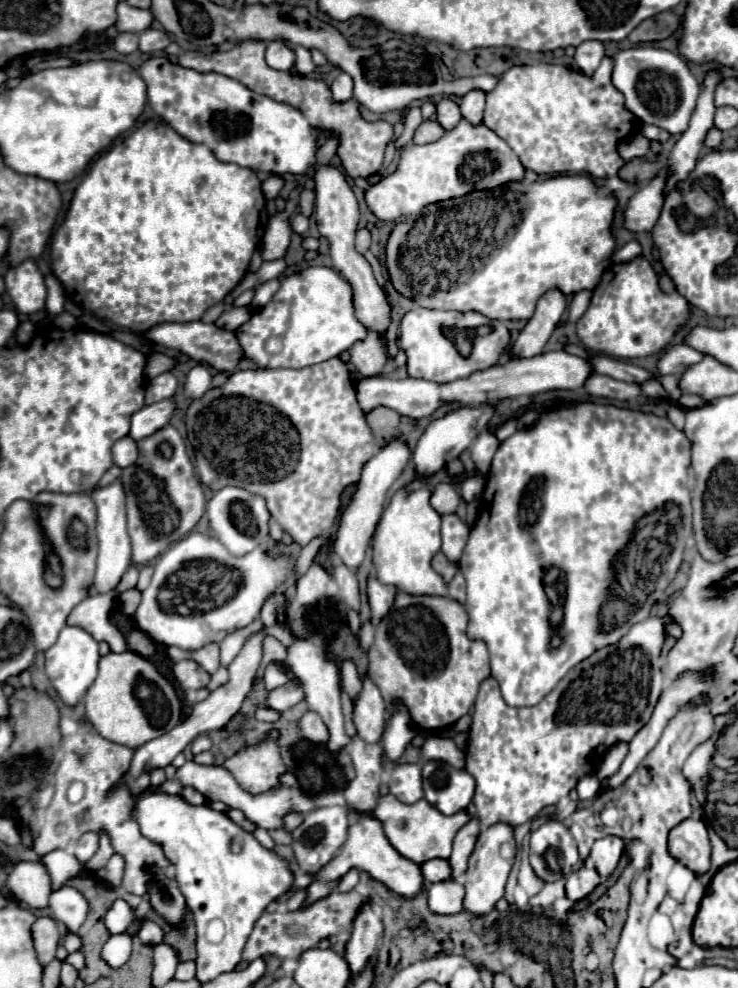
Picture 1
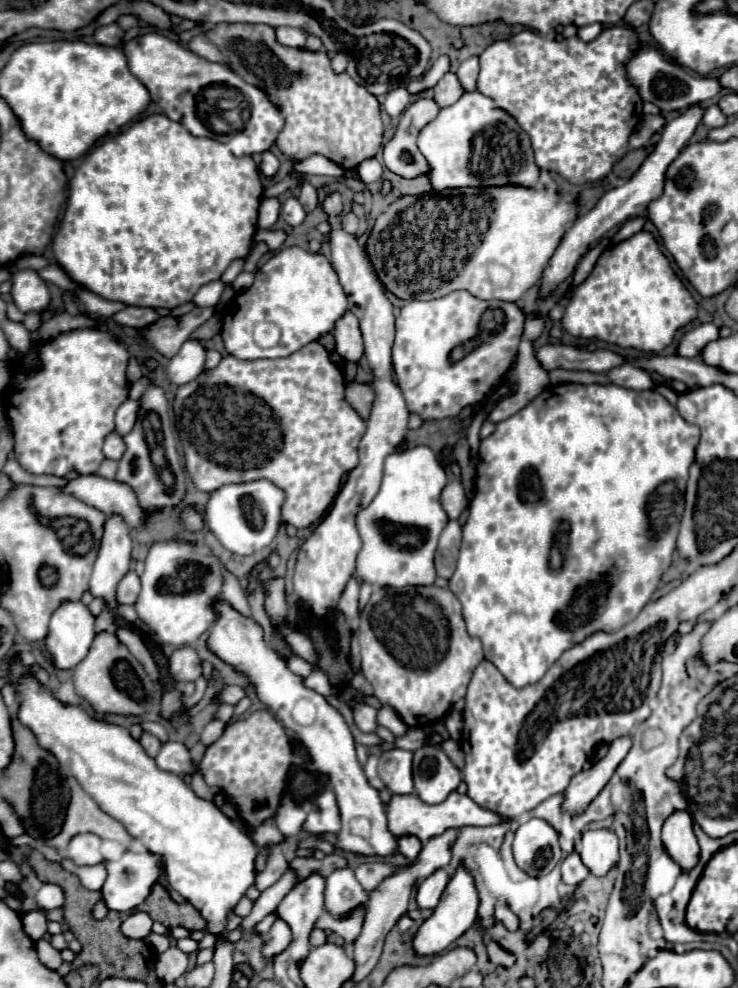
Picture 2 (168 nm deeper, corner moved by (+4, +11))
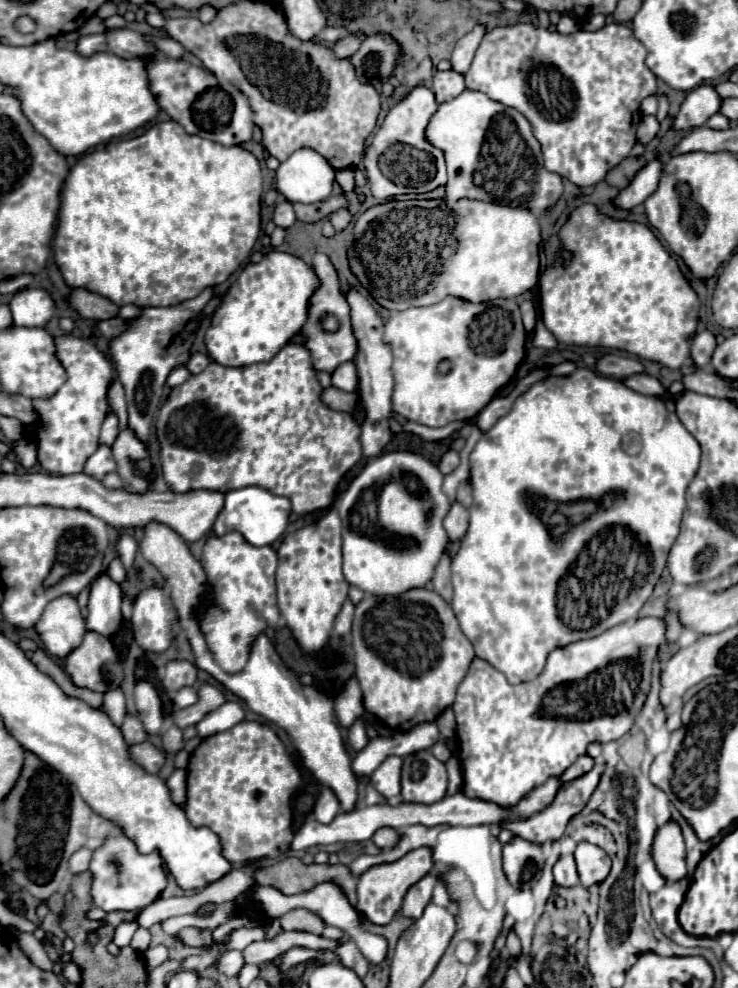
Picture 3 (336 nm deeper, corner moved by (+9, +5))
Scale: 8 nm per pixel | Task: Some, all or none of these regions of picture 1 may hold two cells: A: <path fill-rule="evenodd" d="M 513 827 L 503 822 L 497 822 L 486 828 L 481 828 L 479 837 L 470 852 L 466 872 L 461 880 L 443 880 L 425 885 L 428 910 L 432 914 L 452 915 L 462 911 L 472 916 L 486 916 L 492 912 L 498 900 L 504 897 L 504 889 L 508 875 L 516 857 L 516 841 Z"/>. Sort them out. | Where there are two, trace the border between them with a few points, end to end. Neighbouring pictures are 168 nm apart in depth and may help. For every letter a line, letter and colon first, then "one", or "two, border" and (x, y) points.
A: two, border (461, 880), (460, 882), (464, 888), (464, 895), (462, 897), (462, 907), (464, 910)

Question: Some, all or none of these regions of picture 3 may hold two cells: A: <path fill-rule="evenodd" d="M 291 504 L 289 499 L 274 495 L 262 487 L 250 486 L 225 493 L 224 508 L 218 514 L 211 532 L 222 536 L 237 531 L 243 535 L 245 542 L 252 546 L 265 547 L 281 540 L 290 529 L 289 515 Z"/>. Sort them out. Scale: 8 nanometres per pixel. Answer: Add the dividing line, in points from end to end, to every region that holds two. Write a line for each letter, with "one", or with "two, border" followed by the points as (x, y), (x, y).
A: one

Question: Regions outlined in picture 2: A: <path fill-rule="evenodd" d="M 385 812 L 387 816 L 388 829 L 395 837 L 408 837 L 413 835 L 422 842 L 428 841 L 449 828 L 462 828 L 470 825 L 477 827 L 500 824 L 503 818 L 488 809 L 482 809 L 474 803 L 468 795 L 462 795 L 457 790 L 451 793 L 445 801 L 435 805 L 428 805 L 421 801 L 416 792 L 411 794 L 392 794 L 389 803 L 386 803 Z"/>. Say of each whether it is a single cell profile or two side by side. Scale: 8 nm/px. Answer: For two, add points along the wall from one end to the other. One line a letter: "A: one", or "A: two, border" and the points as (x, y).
A: one

